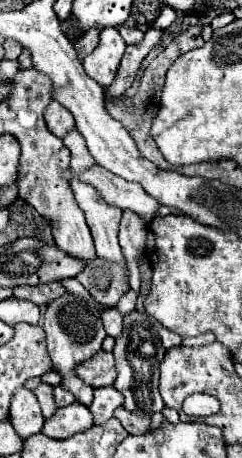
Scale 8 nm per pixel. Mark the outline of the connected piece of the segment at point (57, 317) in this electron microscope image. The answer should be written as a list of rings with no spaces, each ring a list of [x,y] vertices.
[[[65,293],[65,295],[57,297],[53,303],[49,303],[49,307],[45,311],[43,329],[47,333],[47,351],[49,351],[49,357],[53,363],[53,371],[57,371],[61,375],[59,387],[73,393],[77,403],[89,407],[93,401],[95,389],[91,385],[87,385],[83,379],[79,379],[79,375],[75,371],[83,361],[89,361],[95,353],[101,351],[101,343],[107,337],[103,323],[101,323],[99,309],[95,307],[93,301]]]

